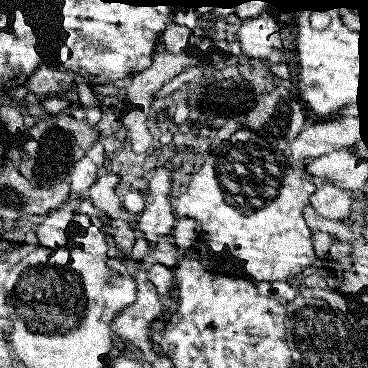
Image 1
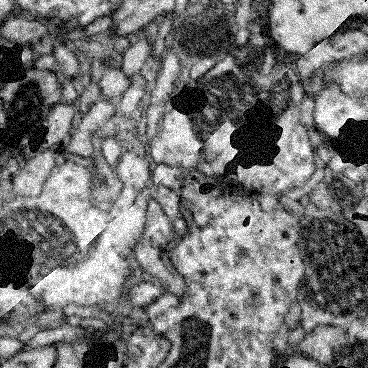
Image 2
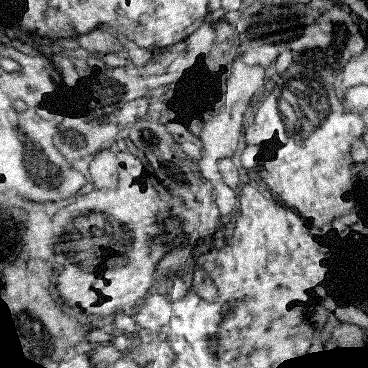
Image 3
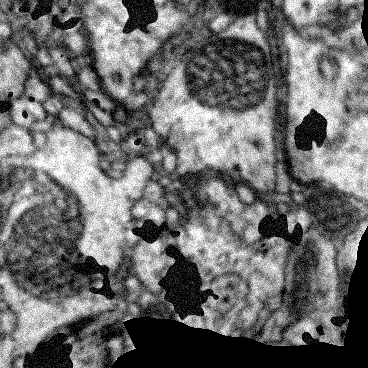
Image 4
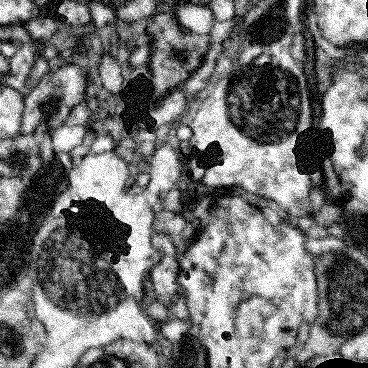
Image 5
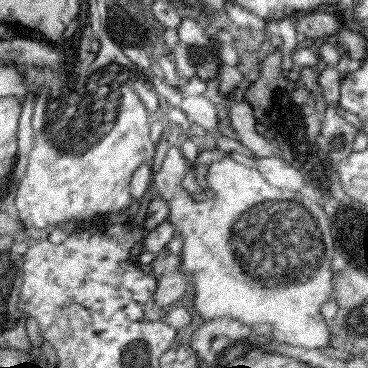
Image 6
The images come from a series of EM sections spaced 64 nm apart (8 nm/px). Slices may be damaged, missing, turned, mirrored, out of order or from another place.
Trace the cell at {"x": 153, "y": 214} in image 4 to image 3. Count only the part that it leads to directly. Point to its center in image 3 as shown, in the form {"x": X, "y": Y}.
{"x": 224, "y": 195}

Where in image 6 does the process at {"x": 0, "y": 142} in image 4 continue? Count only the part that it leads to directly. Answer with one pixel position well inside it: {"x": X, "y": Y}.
{"x": 279, "y": 175}

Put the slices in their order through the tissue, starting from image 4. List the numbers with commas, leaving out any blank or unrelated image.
4, 5, 6, 2, 1, 3

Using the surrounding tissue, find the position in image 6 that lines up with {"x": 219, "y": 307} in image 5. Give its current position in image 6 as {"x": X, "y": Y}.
{"x": 111, "y": 311}

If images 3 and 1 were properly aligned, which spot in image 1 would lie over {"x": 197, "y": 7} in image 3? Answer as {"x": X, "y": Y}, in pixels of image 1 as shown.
{"x": 142, "y": 49}

